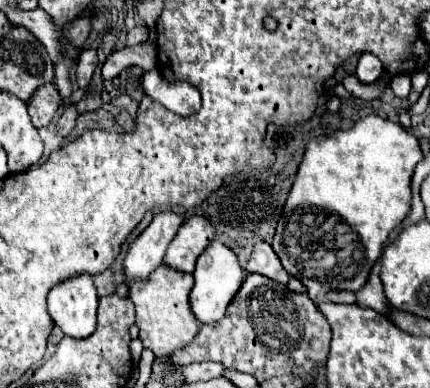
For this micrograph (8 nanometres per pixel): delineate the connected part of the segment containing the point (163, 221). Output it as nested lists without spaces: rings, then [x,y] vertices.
[[[160,212],[154,216],[150,226],[130,244],[130,250],[124,258],[126,282],[146,280],[162,264],[164,250],[180,224],[182,216],[174,212]]]

